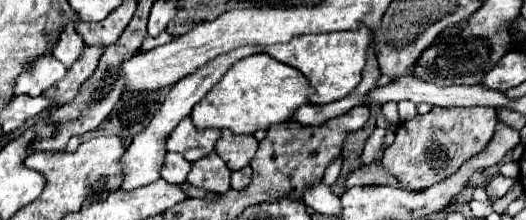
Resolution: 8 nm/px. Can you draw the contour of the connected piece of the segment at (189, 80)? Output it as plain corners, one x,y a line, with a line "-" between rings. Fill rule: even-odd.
242,46
242,48
238,48
238,50
232,50
230,54
222,54
220,58
210,60
206,66
202,66
202,68
196,70
194,74
188,74
188,76
184,76
182,80
178,80
178,82
174,84
174,88
170,90
170,94
166,96
162,108
160,108
160,110
154,114
154,118
150,120
150,124
148,124
140,134
136,134
134,140
132,140
132,144
126,148
126,152
124,152
124,156
122,156
124,182
122,182
120,188
122,188
122,190
136,190
136,188
140,188
140,186
148,186
150,182
156,182
156,180
160,178
160,170
162,170
162,164
164,164
166,138
168,138
170,130
172,130
182,118
186,118
186,116
192,112
194,104
200,102
200,100
206,96
206,92
222,78
224,72
228,72
228,68
230,68
236,60
246,58
246,56
250,56
250,54
258,54
258,52
262,52
262,46

